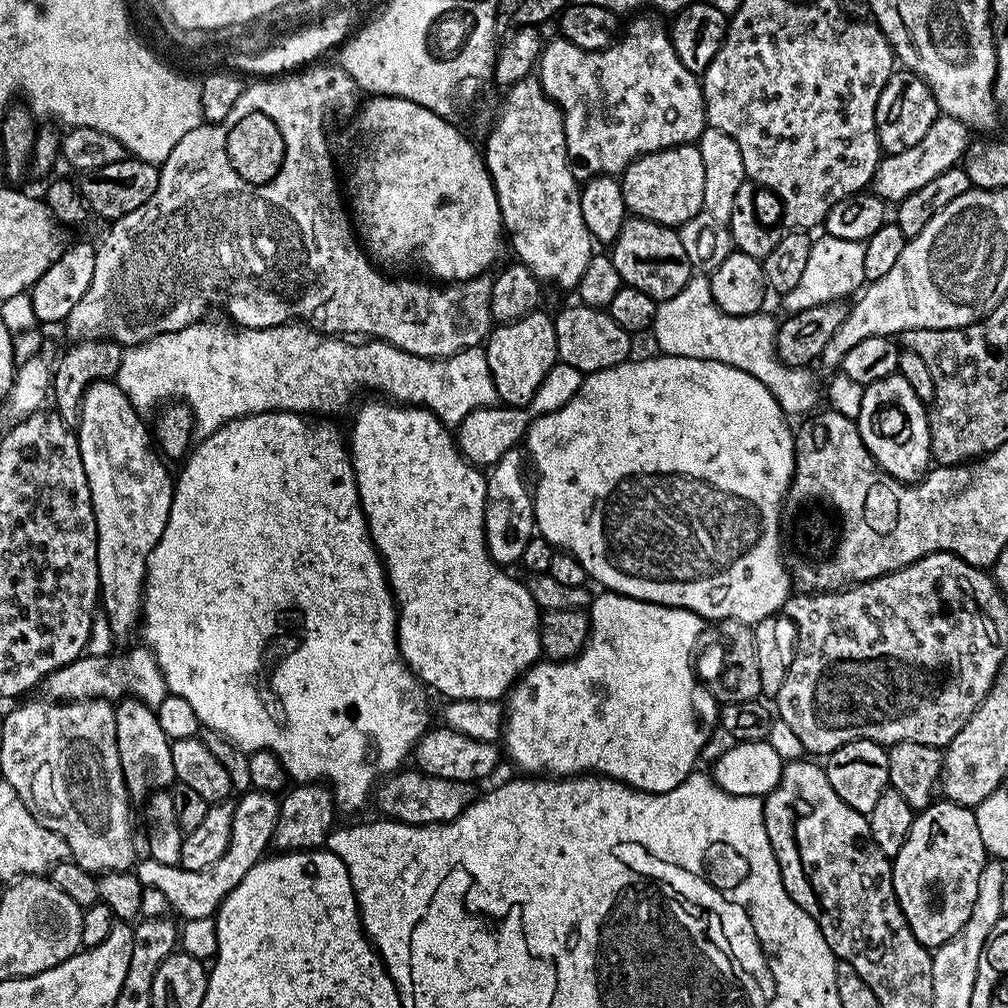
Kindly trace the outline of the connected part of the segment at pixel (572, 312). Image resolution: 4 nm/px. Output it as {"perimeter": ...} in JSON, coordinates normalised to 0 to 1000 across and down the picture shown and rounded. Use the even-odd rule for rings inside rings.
{"perimeter":[[[560,306],[551,311],[550,331],[552,332],[552,352],[558,360],[571,364],[578,371],[608,365],[618,361],[628,352],[628,330],[621,328],[609,315],[605,315],[602,308],[594,306]]]}

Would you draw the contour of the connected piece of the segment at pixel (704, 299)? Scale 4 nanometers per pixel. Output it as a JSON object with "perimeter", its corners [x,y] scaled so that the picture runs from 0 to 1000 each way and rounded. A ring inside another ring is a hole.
{"perimeter":[[[690,272],[681,280],[681,284],[677,284],[677,288],[673,288],[673,292],[669,292],[669,296],[652,301],[645,333],[651,336],[655,344],[652,346],[658,352],[707,357],[740,367],[740,371],[752,375],[752,379],[756,379],[756,383],[768,391],[779,411],[786,415],[797,414],[811,404],[810,396],[813,393],[814,396],[815,385],[810,382],[810,373],[805,364],[785,365],[774,358],[770,350],[772,317],[760,311],[755,308],[743,313],[720,312],[704,292],[702,274]]]}

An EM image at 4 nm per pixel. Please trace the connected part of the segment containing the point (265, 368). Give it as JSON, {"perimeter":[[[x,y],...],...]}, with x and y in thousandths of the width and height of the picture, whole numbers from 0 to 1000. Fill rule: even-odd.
{"perimeter":[[[195,319],[185,323],[176,329],[162,329],[156,333],[151,333],[148,337],[144,337],[141,341],[128,344],[124,348],[121,359],[117,363],[113,379],[120,387],[125,390],[133,391],[133,400],[136,406],[151,405],[158,397],[162,399],[182,399],[186,401],[190,408],[190,416],[192,425],[199,434],[212,431],[221,423],[227,421],[229,417],[235,417],[241,413],[248,411],[256,411],[257,409],[296,409],[299,411],[311,411],[310,409],[333,409],[336,405],[341,405],[349,397],[352,389],[357,389],[360,385],[370,385],[370,390],[380,391],[386,398],[400,399],[405,403],[416,403],[423,405],[431,410],[436,417],[442,423],[456,422],[460,415],[468,408],[475,405],[486,405],[493,400],[494,394],[490,385],[490,375],[486,371],[486,363],[482,359],[482,351],[479,344],[459,345],[454,351],[444,354],[443,357],[428,357],[427,355],[419,355],[415,351],[407,351],[403,347],[395,347],[395,343],[386,341],[384,337],[362,336],[360,339],[350,339],[345,335],[338,335],[328,331],[318,331],[312,325],[307,325],[301,319],[291,319],[288,321],[277,321],[271,325],[240,325],[231,324],[229,320],[223,321],[206,321],[207,319]]]}

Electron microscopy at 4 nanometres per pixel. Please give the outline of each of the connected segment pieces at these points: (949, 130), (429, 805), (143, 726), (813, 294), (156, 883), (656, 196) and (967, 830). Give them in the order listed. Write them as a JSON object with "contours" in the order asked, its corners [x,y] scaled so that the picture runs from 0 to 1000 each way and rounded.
{"contours":[[[[932,114],[928,121],[919,129],[915,141],[911,145],[903,145],[903,149],[895,149],[878,154],[869,167],[867,176],[867,190],[878,200],[892,200],[899,196],[899,192],[907,192],[919,185],[919,181],[931,177],[935,169],[949,166],[955,160],[956,151],[960,148],[962,128],[945,115]]],[[[416,764],[390,766],[376,775],[371,786],[371,798],[377,801],[378,811],[397,817],[444,817],[454,812],[473,793],[469,779],[446,772],[431,772]]],[[[130,692],[118,695],[114,703],[117,752],[121,756],[121,768],[128,795],[143,796],[152,786],[170,783],[171,779],[176,777],[171,751],[171,734],[158,719],[156,707],[146,702],[140,694]]],[[[815,232],[807,239],[799,271],[788,287],[777,291],[775,295],[778,310],[788,312],[796,308],[811,306],[821,299],[840,297],[843,291],[850,291],[859,280],[858,246],[854,239],[831,237]]],[[[247,784],[235,794],[238,795],[233,795],[232,798],[228,839],[224,839],[224,847],[220,847],[220,851],[216,851],[212,859],[204,859],[204,863],[185,863],[178,857],[166,858],[150,851],[140,852],[134,858],[136,871],[145,881],[159,884],[164,889],[168,902],[172,906],[176,905],[176,910],[183,913],[213,910],[228,883],[232,883],[232,879],[236,879],[236,875],[240,875],[240,871],[244,871],[244,867],[248,867],[248,863],[267,844],[278,807],[277,793],[269,786]]],[[[689,142],[674,143],[668,147],[654,147],[651,151],[634,155],[625,166],[619,168],[614,181],[617,185],[620,207],[628,215],[637,218],[674,224],[680,222],[685,216],[688,216],[688,212],[692,212],[698,205],[696,188],[700,182],[700,169],[696,165],[694,148]]],[[[939,792],[934,795],[908,807],[903,827],[885,853],[885,878],[895,907],[907,931],[922,942],[934,940],[958,919],[966,891],[970,891],[972,863],[978,856],[967,805]]]]}

